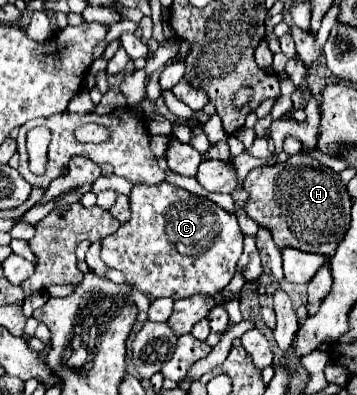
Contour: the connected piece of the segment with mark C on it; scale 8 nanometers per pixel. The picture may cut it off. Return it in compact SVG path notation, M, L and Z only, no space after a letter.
M136 184L130 192L130 220L124 222L114 234L102 240L102 260L120 270L126 282L134 284L138 290L148 292L152 300L168 296L172 300L182 300L194 294L214 294L220 292L236 274L236 262L242 256L242 232L234 214L226 212L208 198L190 194L174 184Z

